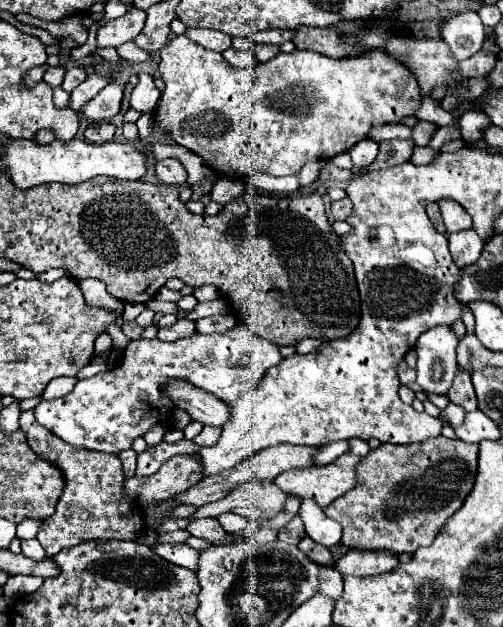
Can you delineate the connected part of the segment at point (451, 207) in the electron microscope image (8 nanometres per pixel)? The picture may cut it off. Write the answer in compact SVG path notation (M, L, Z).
M439 199L437 205L441 209L441 217L443 217L443 223L447 227L447 233L457 233L457 231L463 231L463 229L471 227L469 213L457 201Z

